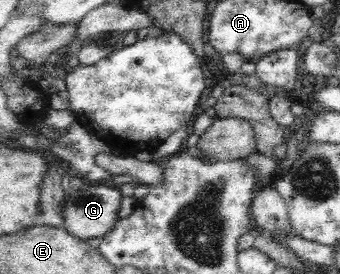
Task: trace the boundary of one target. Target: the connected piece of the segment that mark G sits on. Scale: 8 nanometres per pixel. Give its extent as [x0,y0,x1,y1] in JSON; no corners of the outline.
[62,183,121,242]

